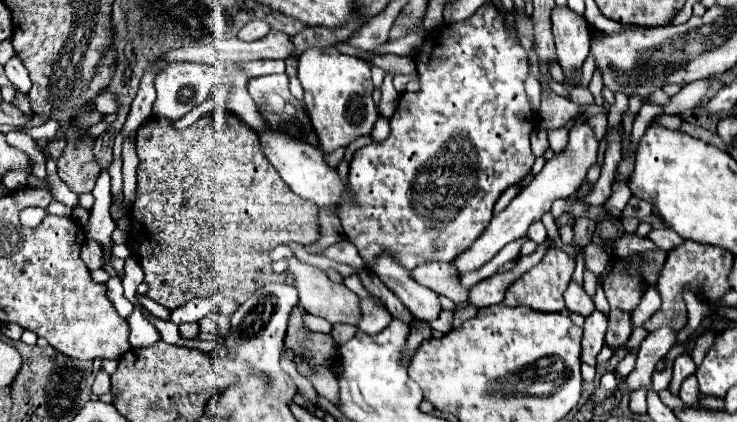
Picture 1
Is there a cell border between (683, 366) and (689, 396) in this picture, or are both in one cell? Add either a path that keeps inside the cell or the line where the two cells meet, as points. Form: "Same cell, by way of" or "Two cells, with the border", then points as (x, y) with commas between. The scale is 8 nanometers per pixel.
Two cells, with the border (679, 396), (679, 391), (681, 384), (683, 383), (683, 380), (685, 380), (685, 378), (689, 378), (691, 374), (696, 373)

